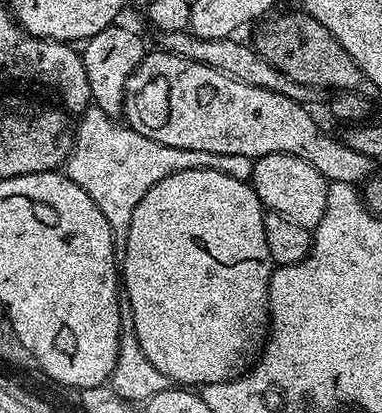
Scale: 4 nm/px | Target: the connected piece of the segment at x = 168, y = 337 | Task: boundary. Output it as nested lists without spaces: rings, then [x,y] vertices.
[[[208,169],[180,171],[179,174],[168,175],[167,178],[160,179],[160,183],[156,183],[156,187],[152,187],[152,191],[148,191],[148,195],[144,195],[144,199],[140,199],[140,203],[136,203],[136,211],[132,211],[132,227],[128,227],[128,235],[126,236],[126,244],[124,246],[126,258],[123,256],[120,261],[120,281],[124,286],[125,300],[129,301],[132,307],[133,333],[138,340],[140,351],[146,356],[148,363],[152,363],[152,367],[156,367],[156,371],[160,371],[160,375],[166,377],[167,382],[177,383],[182,387],[201,387],[203,385],[211,385],[212,383],[234,381],[237,377],[243,376],[257,362],[270,332],[270,275],[276,268],[274,262],[270,260],[270,252],[268,251],[268,239],[264,231],[265,218],[264,206],[261,199],[258,198],[257,192],[252,184],[241,181],[240,179],[234,179],[232,175],[226,175],[220,171]]]

